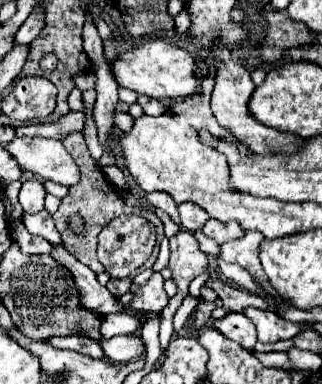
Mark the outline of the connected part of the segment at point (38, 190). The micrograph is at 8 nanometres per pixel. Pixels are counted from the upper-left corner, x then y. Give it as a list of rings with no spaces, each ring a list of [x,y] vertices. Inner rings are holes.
[[[26,179],[20,189],[20,205],[24,213],[38,213],[44,209],[44,187],[40,179]]]

